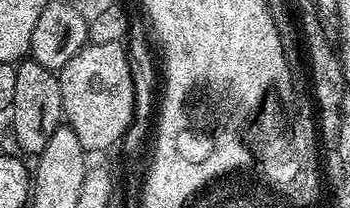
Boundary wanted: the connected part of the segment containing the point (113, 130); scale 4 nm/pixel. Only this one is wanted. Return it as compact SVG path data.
M91 43L84 46L58 70L60 90L62 91L63 120L78 135L78 143L82 143L85 154L100 153L111 145L119 146L124 133L131 125L134 107L134 79L130 75L127 48L121 43Z

